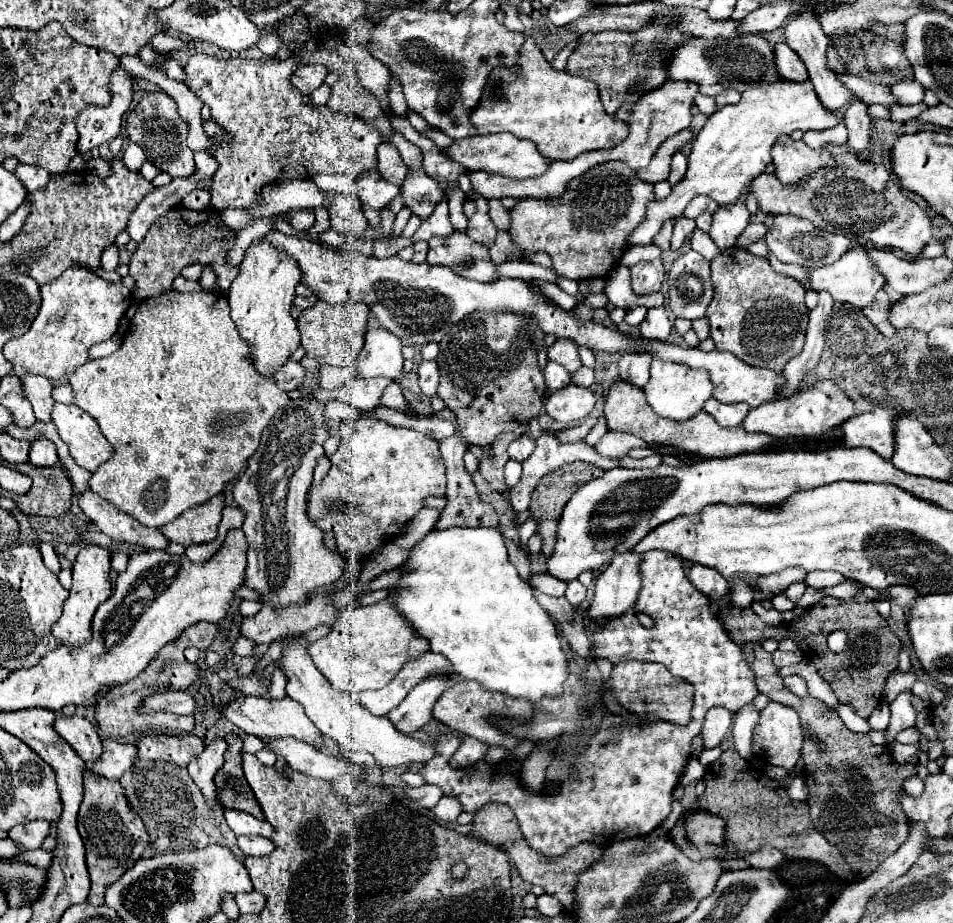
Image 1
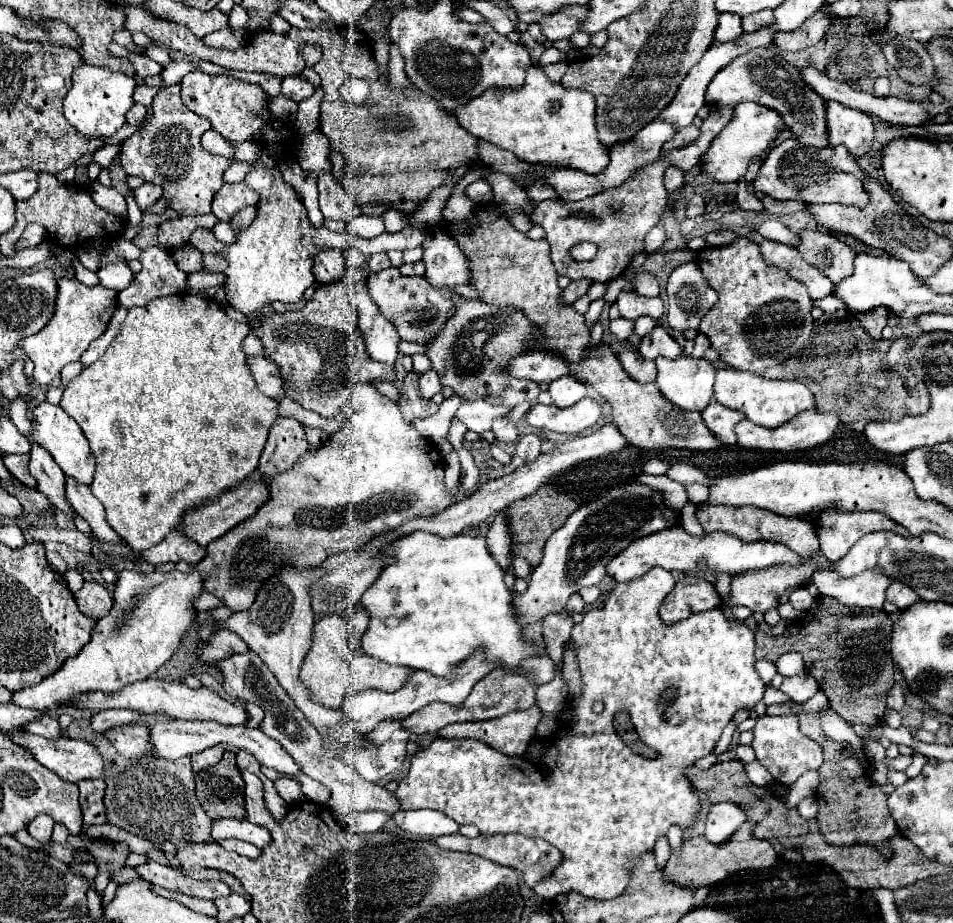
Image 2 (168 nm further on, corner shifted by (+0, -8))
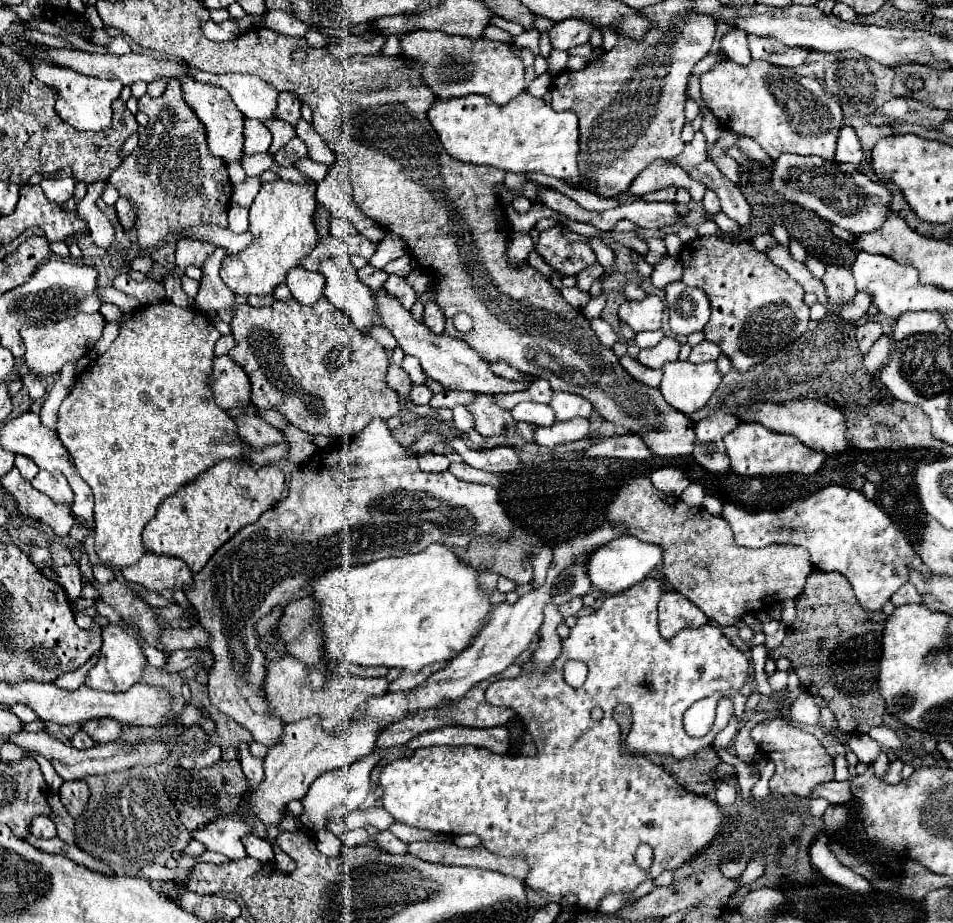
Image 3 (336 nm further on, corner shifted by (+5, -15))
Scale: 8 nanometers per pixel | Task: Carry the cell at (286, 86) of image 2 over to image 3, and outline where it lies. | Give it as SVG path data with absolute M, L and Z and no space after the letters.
M280 93L276 115L278 119L296 125L300 121L300 99L294 93Z

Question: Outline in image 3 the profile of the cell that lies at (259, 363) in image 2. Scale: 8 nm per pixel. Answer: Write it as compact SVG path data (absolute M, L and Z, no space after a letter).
M228 355L224 357L216 357L214 359L214 369L212 369L212 389L214 389L214 397L216 403L222 409L232 409L232 407L242 407L242 405L250 405L250 377L246 375L246 371L232 361Z

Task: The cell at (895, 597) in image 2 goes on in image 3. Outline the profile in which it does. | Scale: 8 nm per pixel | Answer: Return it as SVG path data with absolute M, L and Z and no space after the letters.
M904 583L890 599L894 603L894 607L902 607L902 605L908 605L908 603L920 603L922 597L918 595L918 591L914 589L912 583Z

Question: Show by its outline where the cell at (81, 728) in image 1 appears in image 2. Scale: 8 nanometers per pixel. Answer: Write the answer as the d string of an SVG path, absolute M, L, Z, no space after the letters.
M41 714L41 718L27 722L25 730L31 734L37 734L37 736L45 736L45 738L59 738L61 726L59 726L57 718L53 718L51 714Z

